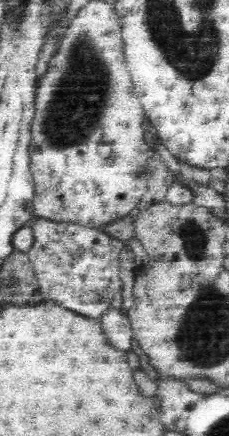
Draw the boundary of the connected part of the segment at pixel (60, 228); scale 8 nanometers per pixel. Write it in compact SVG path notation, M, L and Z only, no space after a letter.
M33 214L26 226L31 228L33 234L32 245L27 255L38 278L38 300L52 301L59 308L90 319L97 319L103 311L112 307L115 294L122 288L120 252L125 248L125 244L118 243L103 229L87 228L75 222L55 222Z

